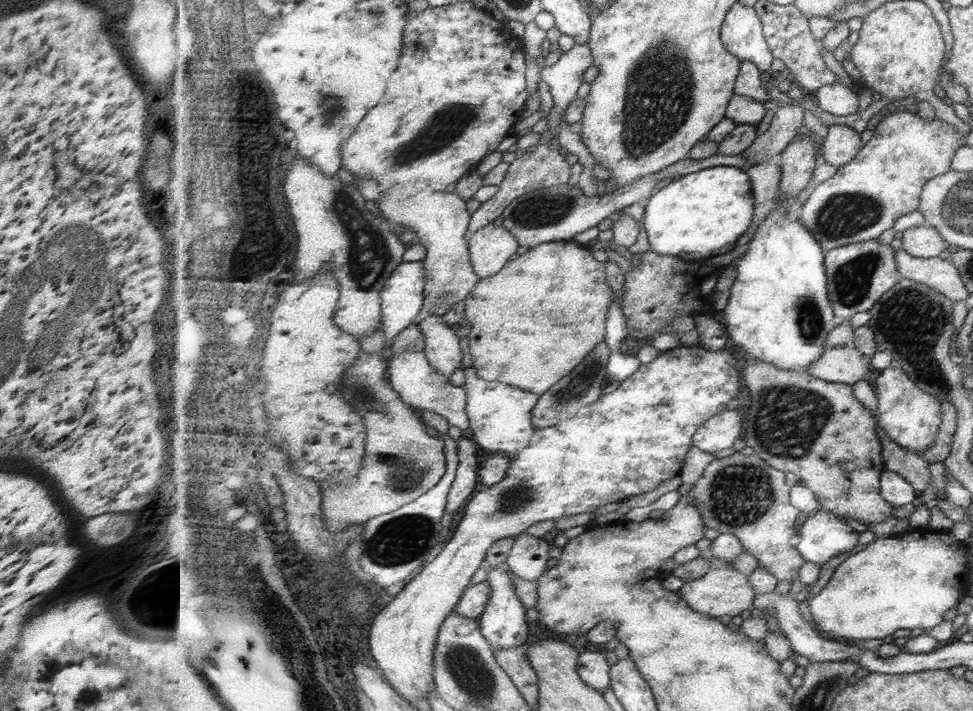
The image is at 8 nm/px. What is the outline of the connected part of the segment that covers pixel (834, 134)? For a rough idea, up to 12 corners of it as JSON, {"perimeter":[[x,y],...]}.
{"perimeter":[[829,126],[824,161],[840,169],[857,158],[861,133]]}

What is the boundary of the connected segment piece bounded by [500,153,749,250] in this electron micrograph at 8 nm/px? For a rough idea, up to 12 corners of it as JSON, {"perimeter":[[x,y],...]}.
{"perimeter":[[742,154],[685,158],[603,196],[575,180],[520,196],[500,224],[529,250],[599,226],[656,191],[657,182]]}

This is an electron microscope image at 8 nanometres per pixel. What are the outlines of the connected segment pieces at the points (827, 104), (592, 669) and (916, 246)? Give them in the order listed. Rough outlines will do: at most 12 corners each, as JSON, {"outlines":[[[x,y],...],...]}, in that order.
{"outlines":[[[835,83],[816,92],[817,105],[835,116],[859,110],[859,96]],[[582,651],[582,679],[601,692],[611,686],[605,654]],[[930,224],[901,234],[917,258],[941,256],[949,243]]]}

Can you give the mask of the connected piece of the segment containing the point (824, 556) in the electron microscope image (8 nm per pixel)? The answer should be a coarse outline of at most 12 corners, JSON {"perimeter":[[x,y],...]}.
{"perimeter":[[824,509],[807,518],[797,545],[819,566],[851,552],[860,532]]}

